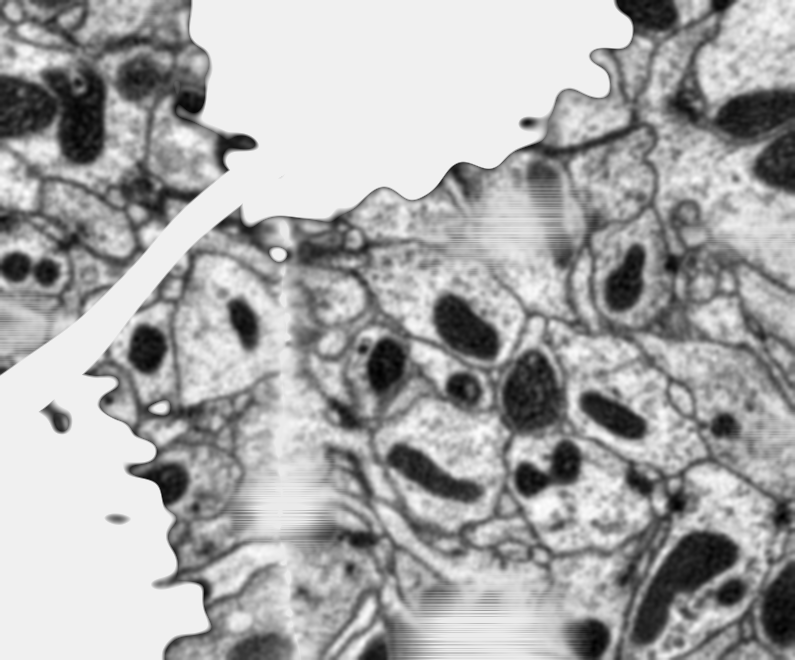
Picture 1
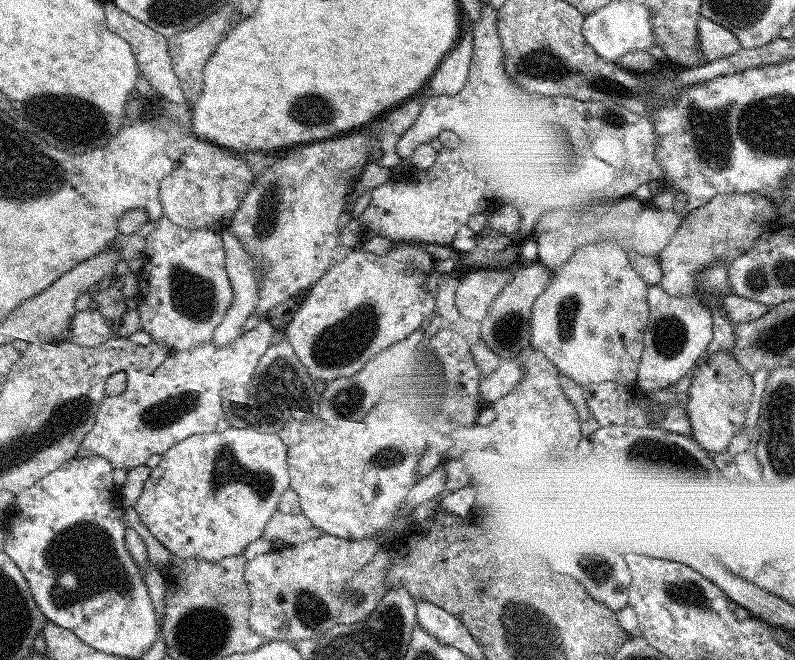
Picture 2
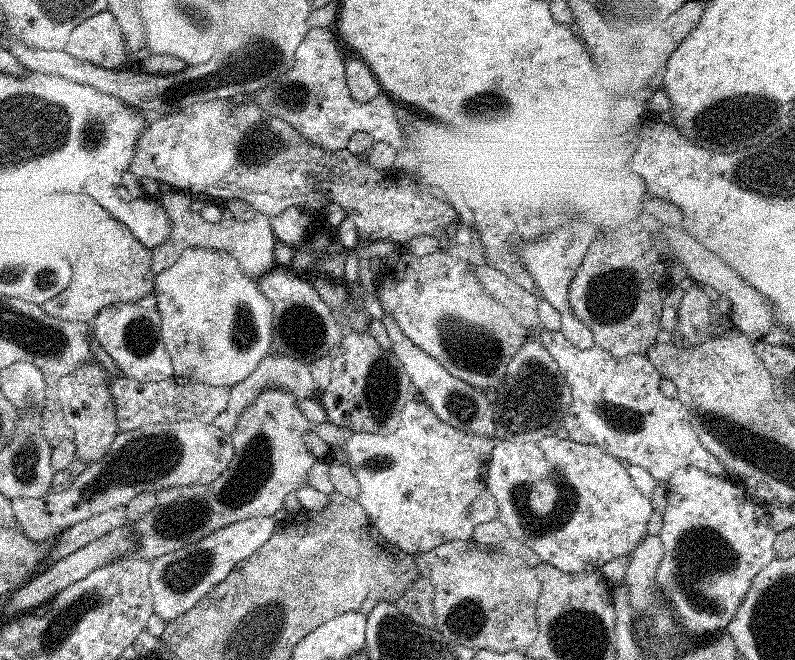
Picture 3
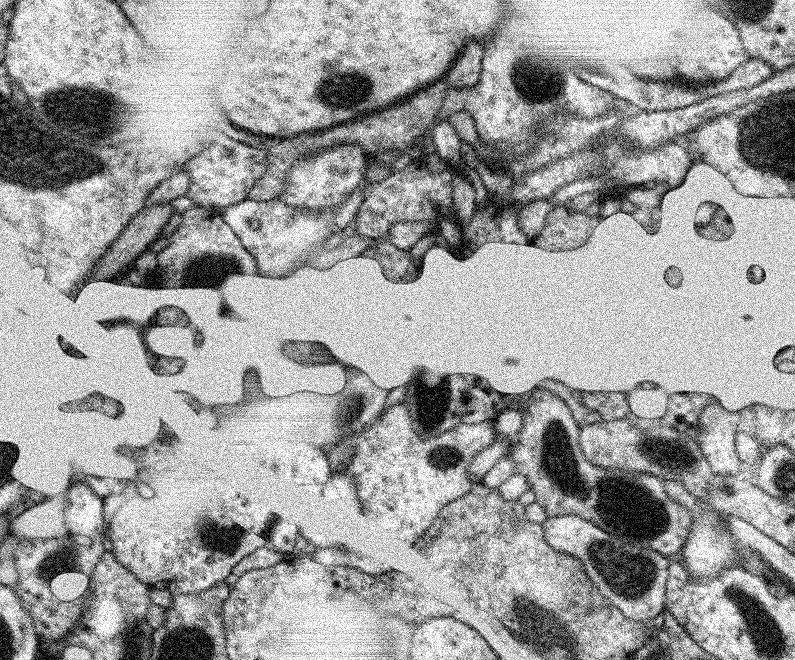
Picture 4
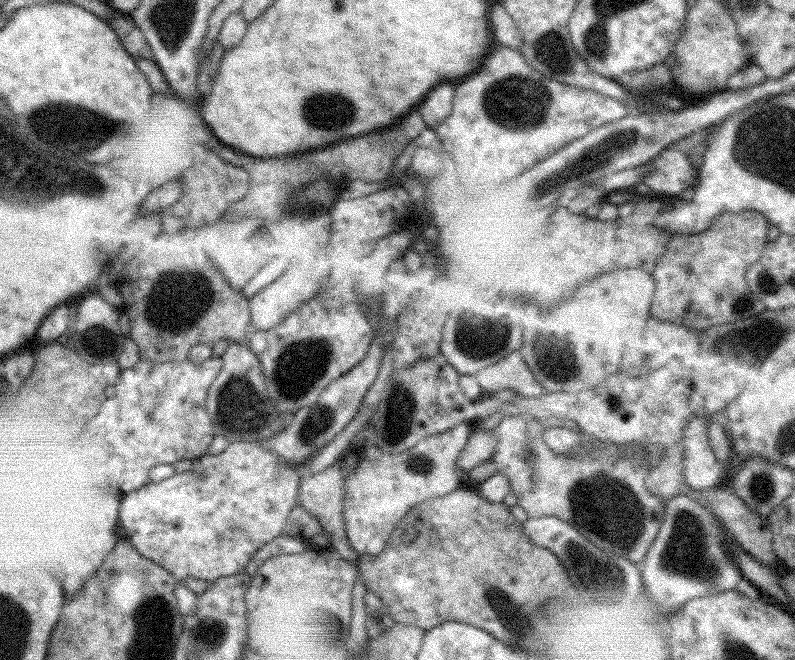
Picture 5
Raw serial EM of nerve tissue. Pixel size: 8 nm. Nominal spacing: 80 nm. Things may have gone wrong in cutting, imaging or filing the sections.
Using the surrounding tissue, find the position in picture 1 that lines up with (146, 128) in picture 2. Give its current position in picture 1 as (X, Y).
(670, 126)

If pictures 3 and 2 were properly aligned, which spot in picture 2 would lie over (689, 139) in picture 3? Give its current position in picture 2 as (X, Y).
(118, 142)

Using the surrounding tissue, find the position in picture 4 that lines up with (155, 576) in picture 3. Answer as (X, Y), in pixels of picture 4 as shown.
(660, 569)

